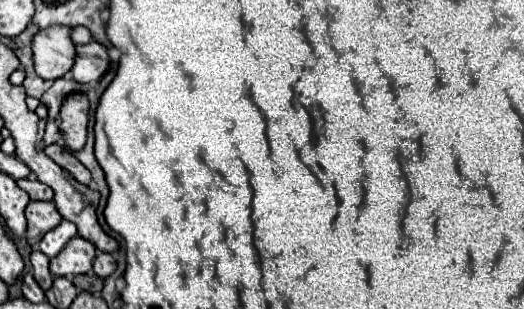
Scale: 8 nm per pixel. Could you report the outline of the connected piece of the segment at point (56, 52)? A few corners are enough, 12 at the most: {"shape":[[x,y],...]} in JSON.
{"shape":[[51,26],[33,38],[35,72],[65,76],[75,62],[71,30]]}

